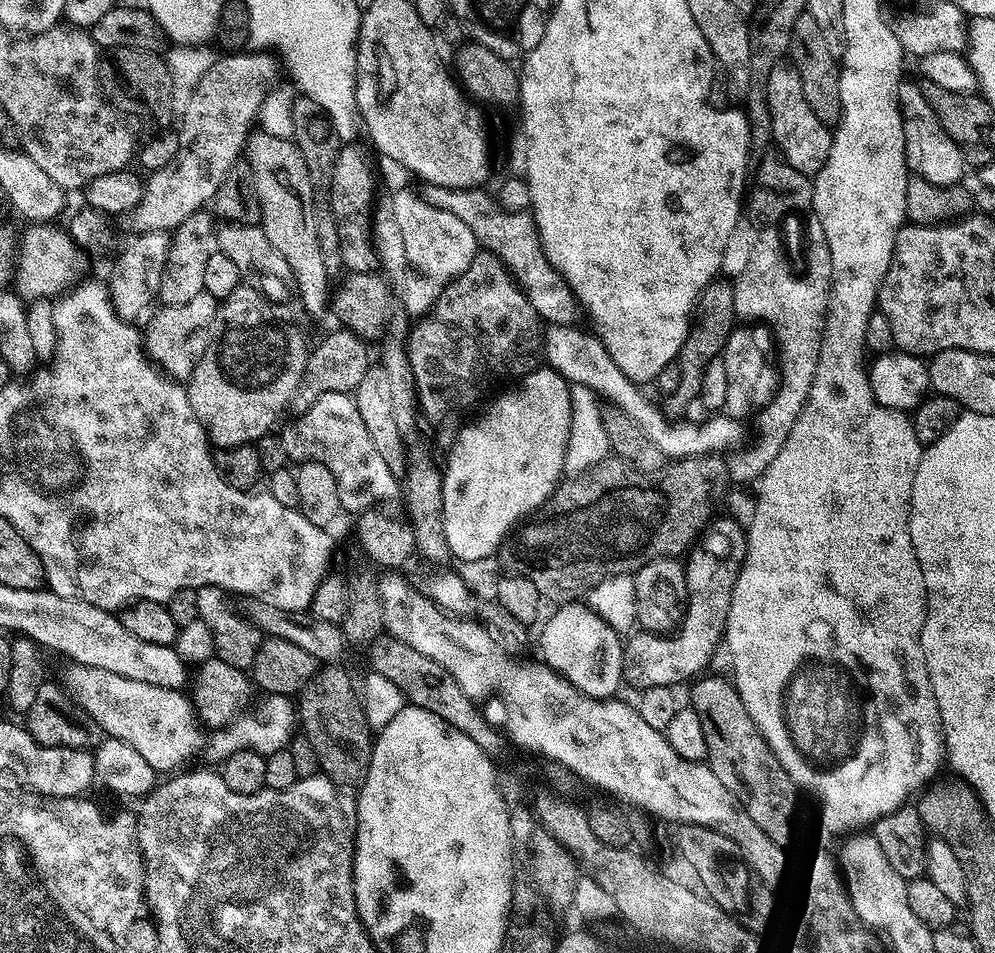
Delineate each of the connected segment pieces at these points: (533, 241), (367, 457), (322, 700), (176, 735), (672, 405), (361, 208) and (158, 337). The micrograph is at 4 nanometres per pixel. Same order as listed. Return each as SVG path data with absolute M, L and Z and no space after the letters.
M427 187L425 199L444 210L450 210L474 234L477 245L485 252L492 252L512 273L515 281L526 294L528 301L545 325L577 323L576 315L582 308L571 285L564 280L560 271L548 260L536 218L531 211L511 212L500 204L495 195L480 188L434 188Z
M327 392L315 397L297 420L292 420L280 436L280 448L295 462L317 460L334 474L338 498L345 513L359 514L388 500L398 492L398 477L386 466L362 423L355 399L347 392Z
M324 666L317 671L313 680L298 693L298 724L302 735L310 740L319 764L319 771L338 786L353 784L359 786L368 773L368 763L372 757L374 729L368 724L357 689L352 689L352 680L340 666Z
M83 666L71 670L67 687L76 703L84 707L90 719L98 722L105 737L134 746L158 774L172 774L183 769L183 764L194 759L203 744L205 747L205 729L196 715L193 701L189 697L187 700L181 689L150 686L146 682L122 678L122 674L110 670Z
M717 278L706 286L706 290L696 300L696 307L690 317L688 333L680 347L678 365L680 381L677 390L667 397L666 408L669 413L683 413L684 408L692 400L699 397L702 390L703 374L707 366L724 351L733 328L737 327L738 317L734 310L734 290L731 279Z
M341 143L340 153L334 162L334 174L330 182L330 206L334 222L338 226L338 246L342 250L342 262L349 273L376 272L378 261L372 242L372 223L376 199L376 168L372 165L373 149L367 143Z
M202 291L195 298L190 298L186 306L160 306L157 307L156 313L151 313L152 321L149 322L148 329L145 327L142 332L144 346L147 355L155 361L164 375L172 377L177 382L187 382L194 374L202 354L208 349L208 343L213 338L217 307L217 300L210 293Z

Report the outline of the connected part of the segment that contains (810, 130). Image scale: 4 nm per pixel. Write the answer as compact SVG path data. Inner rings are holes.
M782 62L770 70L770 82L766 86L768 105L770 106L770 122L772 138L778 152L786 163L799 173L814 178L826 166L826 158L830 158L833 129L810 110L802 91L802 78L798 78L798 70L791 63Z

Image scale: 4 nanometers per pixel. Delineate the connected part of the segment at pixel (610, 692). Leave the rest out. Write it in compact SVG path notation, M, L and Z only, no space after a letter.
M583 603L561 604L540 632L540 656L547 667L589 700L615 697L624 679L624 644L621 633L609 627Z

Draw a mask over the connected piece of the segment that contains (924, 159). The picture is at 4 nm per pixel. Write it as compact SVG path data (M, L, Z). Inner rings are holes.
M905 78L898 86L898 102L900 113L904 119L904 141L906 142L906 158L909 169L930 183L940 187L959 185L964 179L966 165L960 147L942 130L942 122L938 122L938 114L930 110L930 102L926 102L926 94L922 94L919 83Z

